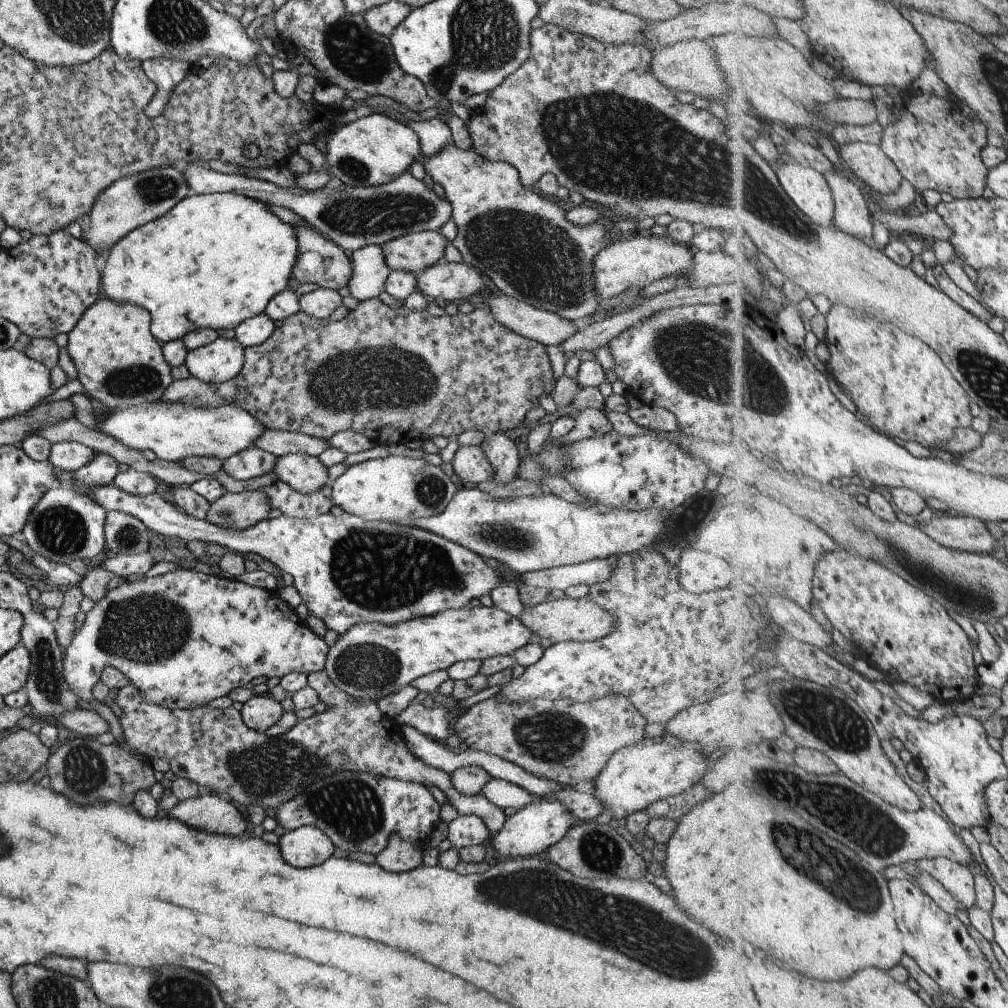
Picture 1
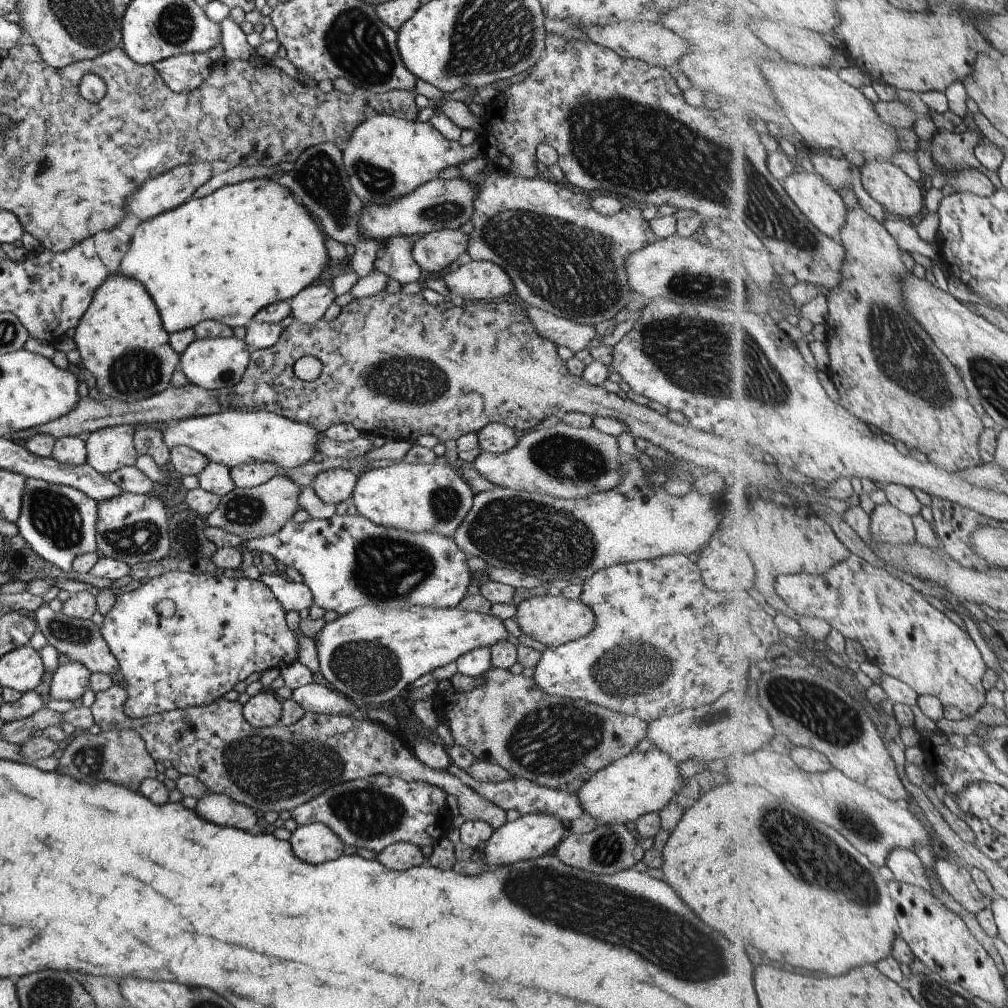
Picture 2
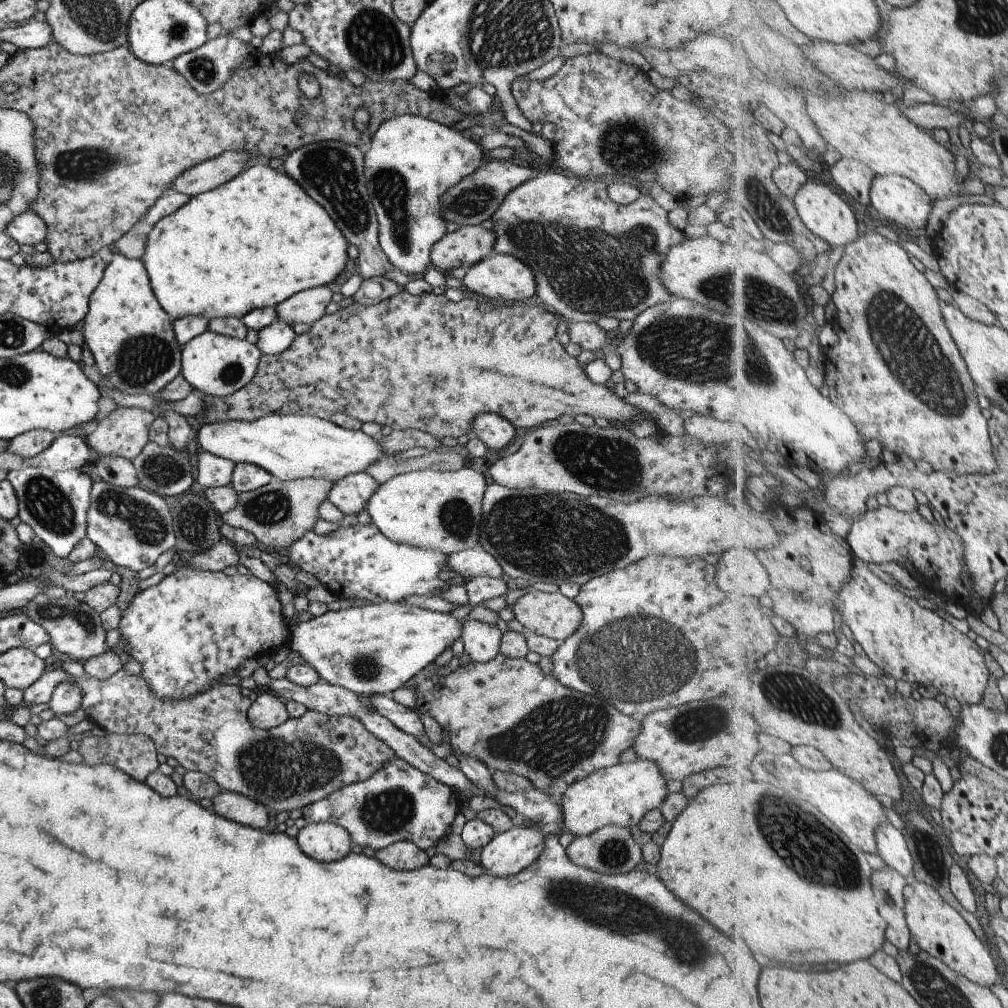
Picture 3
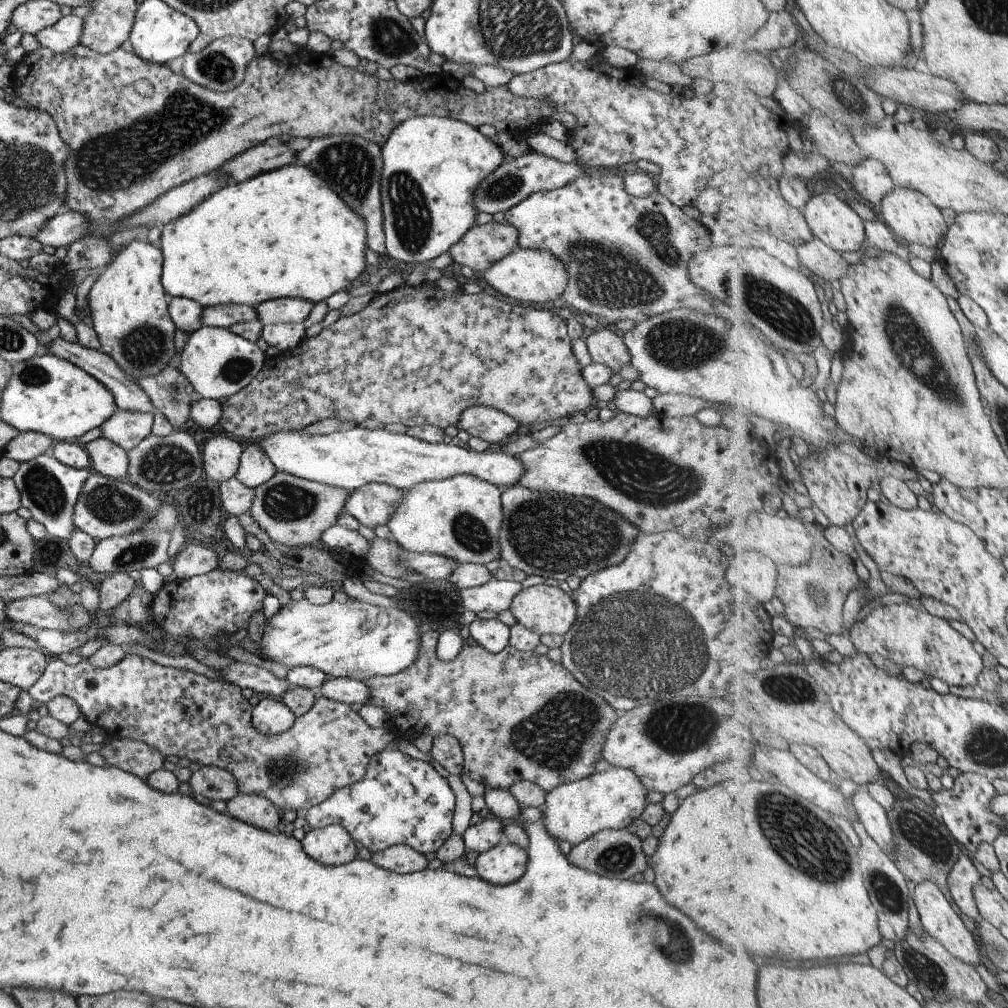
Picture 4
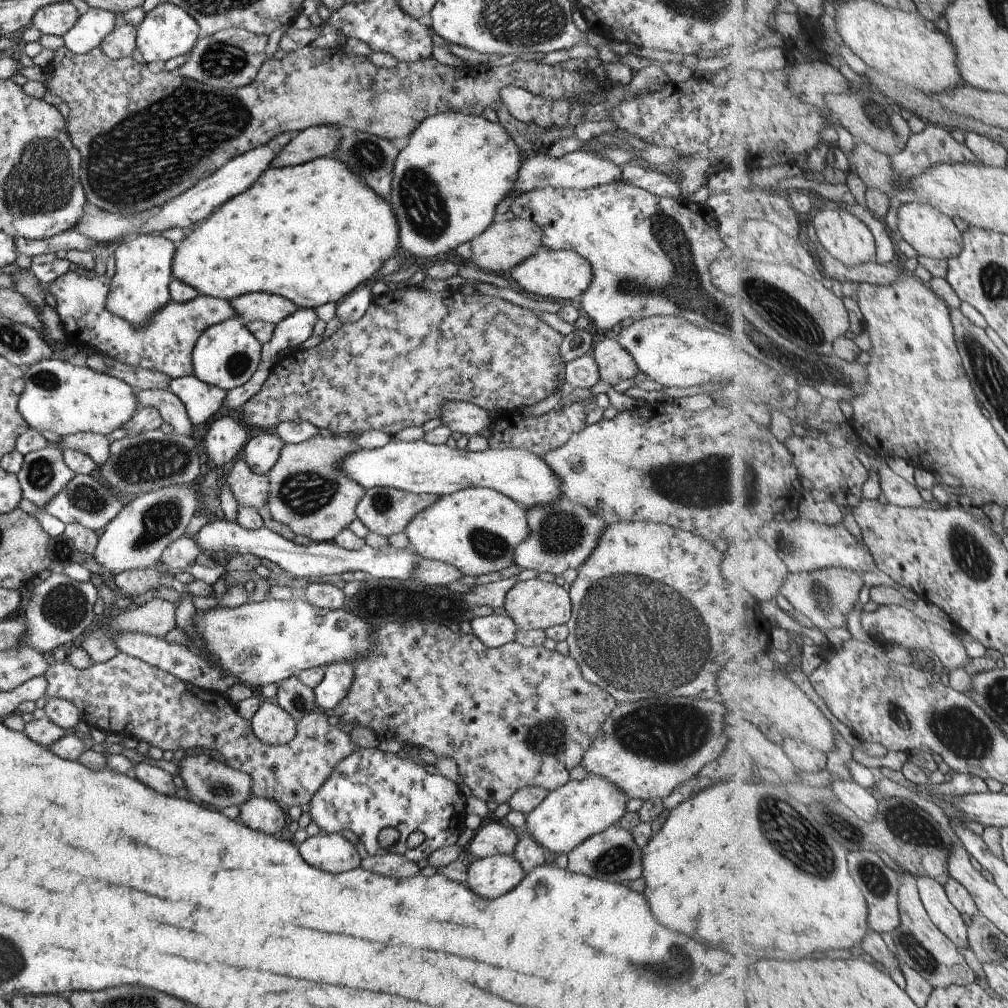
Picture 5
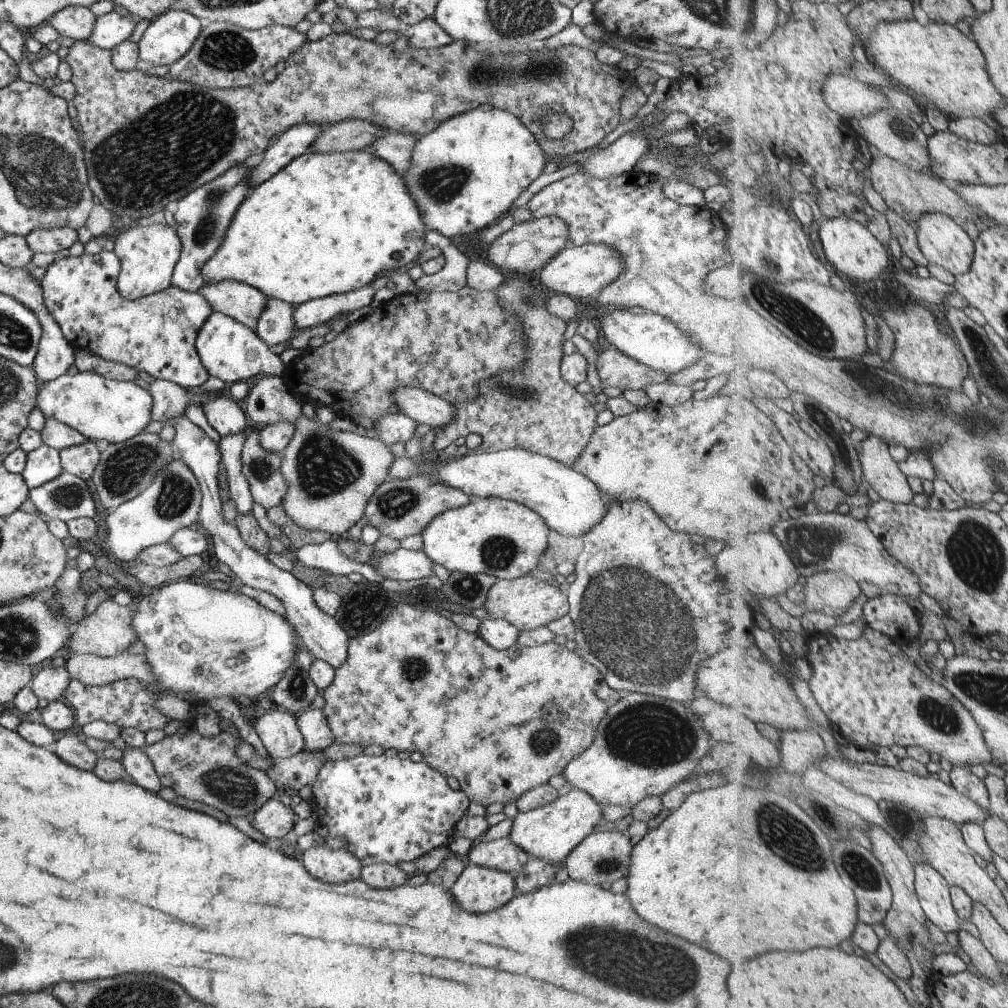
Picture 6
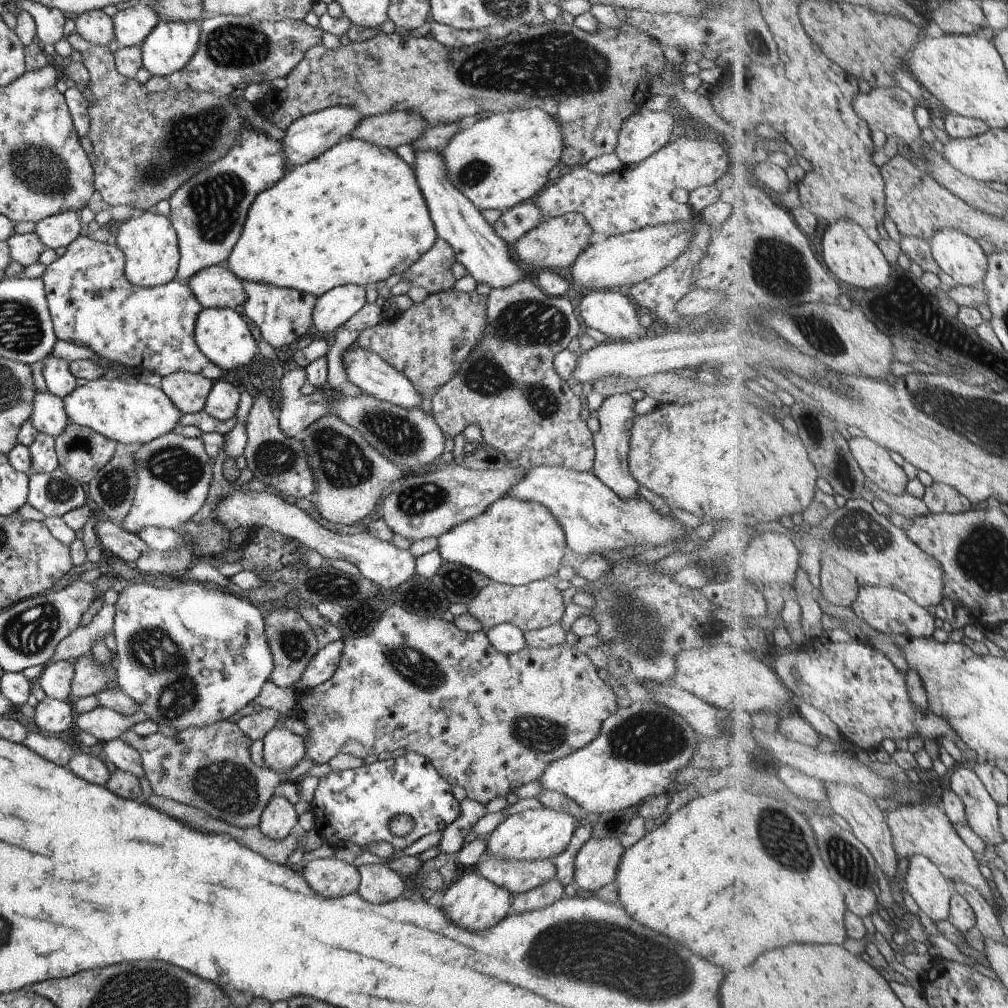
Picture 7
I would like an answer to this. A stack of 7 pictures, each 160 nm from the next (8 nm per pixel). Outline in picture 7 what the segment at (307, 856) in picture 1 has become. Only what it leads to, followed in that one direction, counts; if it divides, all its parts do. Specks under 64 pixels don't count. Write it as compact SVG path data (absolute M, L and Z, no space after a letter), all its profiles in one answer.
M331 857L310 860L301 864L299 868L303 868L301 876L305 878L305 884L311 886L311 890L315 894L321 894L323 898L339 898L339 896L351 894L351 892L357 890L357 884L359 884L360 878L354 865Z

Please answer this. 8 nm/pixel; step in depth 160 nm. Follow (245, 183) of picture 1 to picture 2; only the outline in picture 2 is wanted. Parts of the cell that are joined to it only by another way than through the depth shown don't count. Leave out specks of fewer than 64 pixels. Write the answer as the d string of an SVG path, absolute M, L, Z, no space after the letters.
M435 177L397 201L385 205L364 202L358 225L365 238L374 238L382 244L393 235L416 238L431 231L458 229L461 224L469 222L472 218L475 188L473 183L468 183L461 177L451 179Z

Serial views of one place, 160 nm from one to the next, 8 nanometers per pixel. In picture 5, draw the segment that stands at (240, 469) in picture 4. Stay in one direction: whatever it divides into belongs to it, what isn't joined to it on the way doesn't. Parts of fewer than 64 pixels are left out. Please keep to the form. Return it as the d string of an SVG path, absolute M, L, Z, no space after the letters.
M271 430L257 432L242 446L241 457L255 474L266 474L275 464L283 441Z

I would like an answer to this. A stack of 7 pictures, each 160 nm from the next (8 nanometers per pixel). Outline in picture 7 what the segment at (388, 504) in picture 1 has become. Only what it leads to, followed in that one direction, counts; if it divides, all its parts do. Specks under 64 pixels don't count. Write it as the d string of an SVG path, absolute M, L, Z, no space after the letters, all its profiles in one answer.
M501 497L483 514L438 536L437 551L443 562L466 566L491 581L524 585L555 575L561 567L566 538L561 525L542 504Z

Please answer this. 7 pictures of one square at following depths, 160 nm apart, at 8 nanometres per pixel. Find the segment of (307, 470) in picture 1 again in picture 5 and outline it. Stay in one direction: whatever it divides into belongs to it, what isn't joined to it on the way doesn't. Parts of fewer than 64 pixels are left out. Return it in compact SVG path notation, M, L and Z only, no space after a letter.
M369 487L354 511L370 532L390 537L403 533L406 524L438 498L434 494L413 494L393 487Z

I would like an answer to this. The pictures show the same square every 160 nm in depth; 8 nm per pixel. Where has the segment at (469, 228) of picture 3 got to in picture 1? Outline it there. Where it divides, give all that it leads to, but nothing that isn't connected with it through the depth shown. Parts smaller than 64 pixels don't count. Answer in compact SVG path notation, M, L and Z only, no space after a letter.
M438 231L410 233L384 243L381 248L390 271L417 274L442 260L447 241Z

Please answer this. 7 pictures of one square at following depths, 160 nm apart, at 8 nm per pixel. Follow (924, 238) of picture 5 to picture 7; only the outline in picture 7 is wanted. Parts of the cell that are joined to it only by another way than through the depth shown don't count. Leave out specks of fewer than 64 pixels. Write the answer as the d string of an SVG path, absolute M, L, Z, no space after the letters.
M945 229L929 242L939 266L959 285L982 286L989 261L977 239L955 229Z

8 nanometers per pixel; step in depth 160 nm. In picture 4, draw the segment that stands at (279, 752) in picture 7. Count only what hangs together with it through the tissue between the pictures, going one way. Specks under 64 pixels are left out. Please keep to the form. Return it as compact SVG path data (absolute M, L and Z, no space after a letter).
M259 696L258 703L251 710L251 724L262 735L275 736L289 730L296 716L285 706L279 698Z

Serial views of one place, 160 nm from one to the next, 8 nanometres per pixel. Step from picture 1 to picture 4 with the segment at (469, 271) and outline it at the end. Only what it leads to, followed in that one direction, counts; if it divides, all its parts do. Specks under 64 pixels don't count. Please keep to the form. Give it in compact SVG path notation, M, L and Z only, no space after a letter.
M515 247L481 274L483 280L494 289L523 304L553 302L562 296L568 281L566 266L557 257L537 249Z

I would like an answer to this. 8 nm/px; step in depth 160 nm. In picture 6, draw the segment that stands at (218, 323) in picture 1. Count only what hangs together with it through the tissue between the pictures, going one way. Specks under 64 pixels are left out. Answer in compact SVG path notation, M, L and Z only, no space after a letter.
M321 151L305 152L297 158L291 159L281 170L271 175L262 183L251 187L244 199L237 207L232 216L225 236L220 242L218 249L210 256L201 267L200 273L204 283L219 282L224 280L236 280L262 292L267 299L279 299L288 302L290 305L298 304L323 298L332 294L346 293L362 286L368 286L377 276L391 274L394 271L403 270L403 266L413 260L425 249L423 236L425 228L422 226L420 212L415 206L413 197L406 189L401 176L394 168L381 157L375 156L371 151L341 151L322 153Z

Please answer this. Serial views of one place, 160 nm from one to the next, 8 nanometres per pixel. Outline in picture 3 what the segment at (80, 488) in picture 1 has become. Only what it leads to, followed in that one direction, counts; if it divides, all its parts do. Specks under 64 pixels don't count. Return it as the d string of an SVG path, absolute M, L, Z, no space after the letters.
M117 407L107 416L101 418L95 425L95 430L88 434L84 440L91 448L94 455L107 455L112 457L123 457L133 460L141 452L143 446L148 441L147 428L154 419L154 414L145 409L137 407Z

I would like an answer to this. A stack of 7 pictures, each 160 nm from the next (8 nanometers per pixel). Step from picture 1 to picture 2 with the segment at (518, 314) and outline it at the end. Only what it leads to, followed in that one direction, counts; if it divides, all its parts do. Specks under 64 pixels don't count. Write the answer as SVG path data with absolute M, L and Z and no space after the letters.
M527 307L525 310L529 322L541 338L549 339L556 347L565 346L576 354L595 338L594 326L553 316L537 307Z

